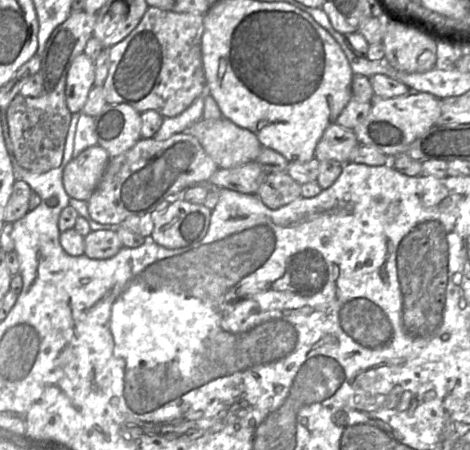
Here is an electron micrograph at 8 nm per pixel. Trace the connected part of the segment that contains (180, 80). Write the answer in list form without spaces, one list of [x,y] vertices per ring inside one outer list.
[[[149,6],[137,27],[122,41],[109,48],[110,67],[103,88],[108,104],[128,104],[143,113],[153,110],[162,117],[176,117],[201,95],[205,76],[201,58],[203,15],[175,13]]]

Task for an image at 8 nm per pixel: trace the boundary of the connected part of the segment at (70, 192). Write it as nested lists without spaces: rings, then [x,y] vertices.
[[[99,145],[89,147],[72,158],[63,171],[63,186],[67,195],[87,202],[110,159],[107,151]]]

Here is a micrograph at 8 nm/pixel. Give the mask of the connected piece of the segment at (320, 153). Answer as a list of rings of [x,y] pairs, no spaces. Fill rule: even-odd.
[[[333,123],[324,131],[316,146],[314,157],[320,162],[335,160],[345,164],[349,162],[350,154],[358,144],[352,129]]]

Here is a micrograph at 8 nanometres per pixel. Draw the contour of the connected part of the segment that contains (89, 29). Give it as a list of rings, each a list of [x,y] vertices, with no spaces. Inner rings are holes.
[[[86,11],[74,12],[54,29],[41,54],[39,73],[43,88],[37,97],[14,97],[7,109],[9,137],[13,146],[13,158],[17,165],[32,173],[45,173],[60,166],[72,113],[65,97],[66,79],[73,60],[84,53],[87,41],[93,37],[97,15]]]

